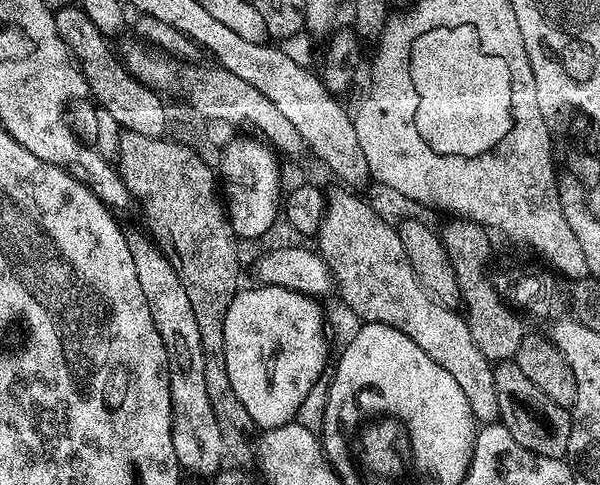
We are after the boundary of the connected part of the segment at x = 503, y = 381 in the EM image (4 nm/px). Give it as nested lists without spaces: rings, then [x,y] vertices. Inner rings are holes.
[[[500,361],[494,366],[493,383],[497,387],[497,407],[499,421],[529,451],[546,457],[566,458],[567,444],[571,434],[571,415],[566,405],[553,403],[537,383],[532,383],[529,375],[521,371],[516,361]]]

